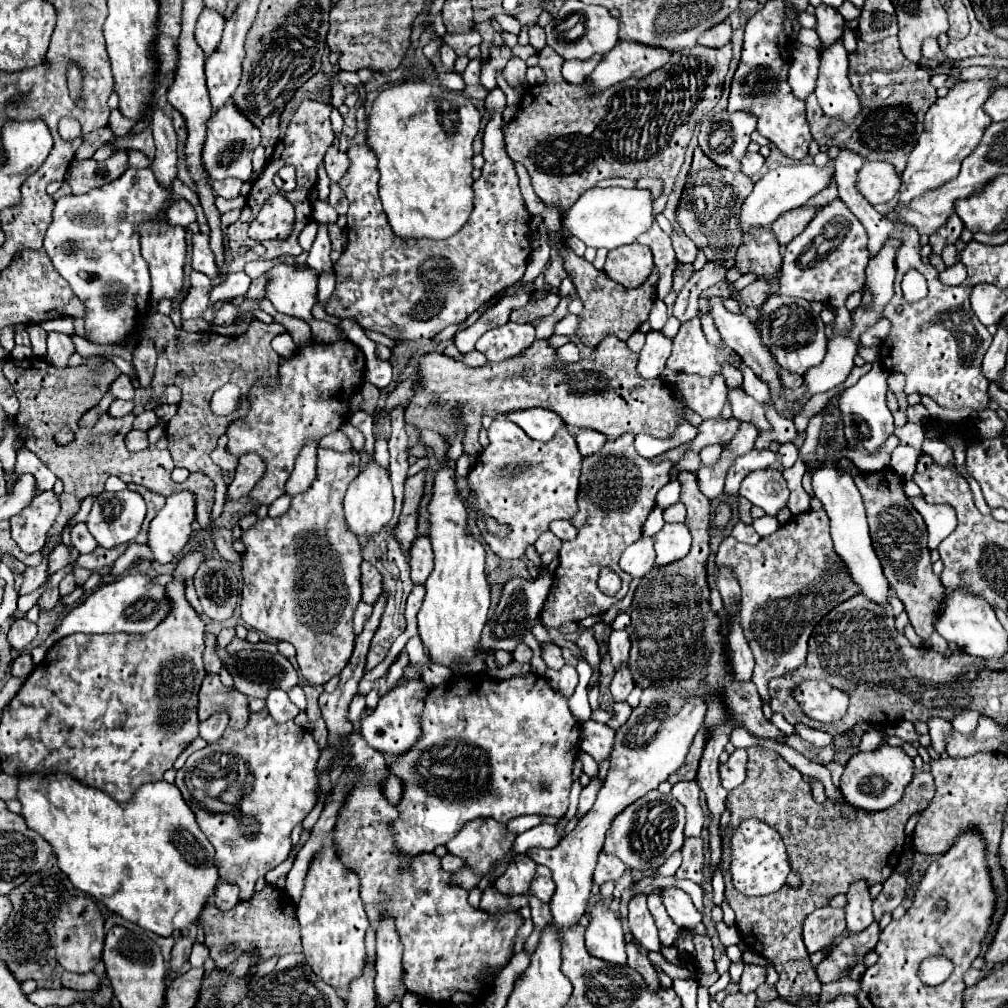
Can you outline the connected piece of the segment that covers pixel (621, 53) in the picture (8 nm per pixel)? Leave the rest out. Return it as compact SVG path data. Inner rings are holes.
M619 40L609 54L597 64L597 68L587 76L589 90L609 88L625 78L643 78L651 70L659 70L673 56L673 50L647 46L641 42Z

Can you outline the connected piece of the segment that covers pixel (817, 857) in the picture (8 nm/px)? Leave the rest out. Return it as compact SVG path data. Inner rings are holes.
M751 746L747 754L747 778L727 796L731 822L723 834L723 842L731 838L731 834L743 820L757 818L769 824L781 834L781 840L787 846L791 870L801 876L801 886L783 886L769 896L745 896L739 894L739 890L733 886L731 874L723 870L725 896L729 906L735 910L735 924L747 950L771 960L771 964L775 966L779 974L779 982L775 984L779 996L789 998L791 1002L795 1002L801 992L817 998L821 992L821 982L803 944L803 920L813 910L829 904L835 894L845 894L849 882L855 882L857 878L869 880L871 886L889 878L905 850L905 824L909 816L913 812L925 810L929 798L933 798L935 794L933 776L929 772L917 772L901 802L881 812L867 812L851 806L845 798L827 798L823 804L815 802L811 788L801 778L799 770L787 764L773 750Z

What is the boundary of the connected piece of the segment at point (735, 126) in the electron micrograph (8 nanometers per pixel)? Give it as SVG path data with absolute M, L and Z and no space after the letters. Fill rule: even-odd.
M719 112L701 122L699 148L717 166L741 172L741 160L747 154L749 136L755 130L755 118L747 112Z

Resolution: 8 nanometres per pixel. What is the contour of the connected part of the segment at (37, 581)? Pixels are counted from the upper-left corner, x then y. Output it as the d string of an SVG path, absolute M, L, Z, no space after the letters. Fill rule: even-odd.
M43 548L41 552L45 554L45 560L43 560L39 566L25 568L25 572L23 572L21 594L27 594L27 592L31 592L31 588L39 588L39 586L45 582L45 578L47 578L47 566L45 566L45 562L47 562L47 554L49 554L49 550L47 550L47 548Z

